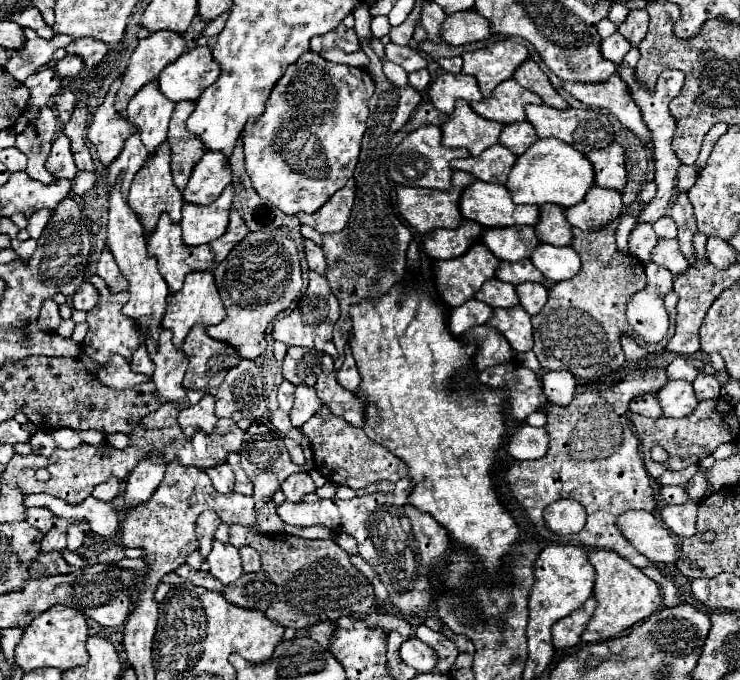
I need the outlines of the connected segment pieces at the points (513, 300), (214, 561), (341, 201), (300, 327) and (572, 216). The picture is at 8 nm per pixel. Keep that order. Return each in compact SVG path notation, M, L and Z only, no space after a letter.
M490 279L486 281L480 291L474 295L478 301L484 301L488 305L496 307L514 307L518 303L518 295L516 295L516 287L512 283L504 283L500 279Z
M220 541L212 543L212 551L206 559L206 569L224 585L230 585L244 573L238 549L230 543L220 543Z
M350 179L344 185L344 189L340 189L340 193L336 193L336 197L328 201L328 205L324 205L324 209L318 209L316 213L298 213L296 217L300 219L302 225L308 225L322 235L342 231L350 219L350 211L354 205L354 191L356 191L354 179Z
M310 271L310 283L306 293L302 295L302 299L298 301L298 305L282 315L280 319L274 321L274 339L286 343L286 345L300 345L300 347L310 347L310 349L318 349L322 353L332 355L334 359L338 357L338 351L332 343L332 327L338 319L338 301L332 295L328 281L324 275L318 275L314 271Z
M590 187L584 201L566 209L566 219L578 229L602 229L622 213L622 195L614 189Z

